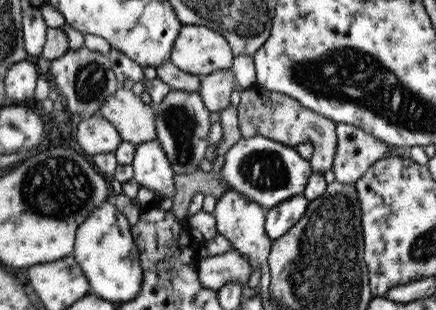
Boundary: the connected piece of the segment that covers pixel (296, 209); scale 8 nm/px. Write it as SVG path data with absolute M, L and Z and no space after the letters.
M301 194L295 195L267 209L264 218L264 231L273 242L285 234L305 212L308 200Z

